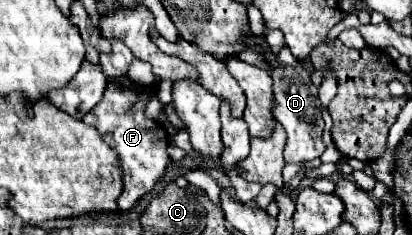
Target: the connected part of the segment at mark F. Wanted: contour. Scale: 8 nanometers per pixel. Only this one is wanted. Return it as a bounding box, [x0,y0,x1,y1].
[84,75,170,211]

